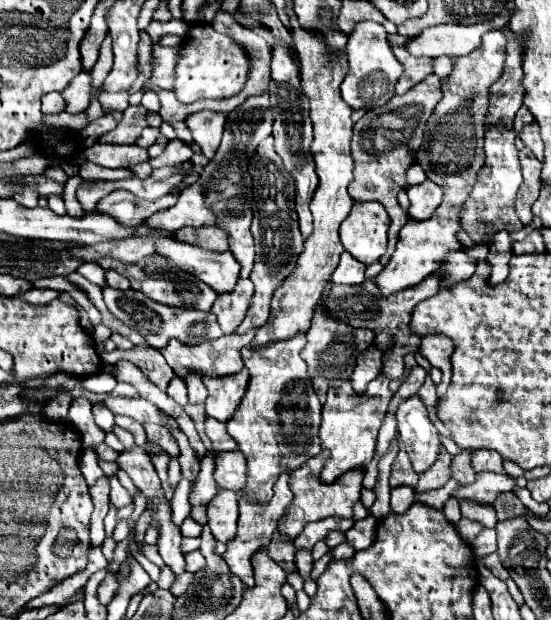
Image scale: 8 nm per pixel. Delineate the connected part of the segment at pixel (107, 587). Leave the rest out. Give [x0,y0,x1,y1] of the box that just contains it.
[98,574,118,604]

